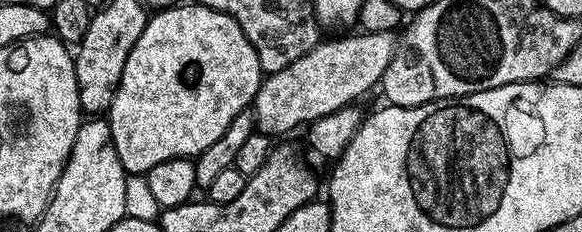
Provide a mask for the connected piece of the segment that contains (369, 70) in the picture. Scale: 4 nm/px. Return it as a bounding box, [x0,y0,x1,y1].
[253,32,397,138]

